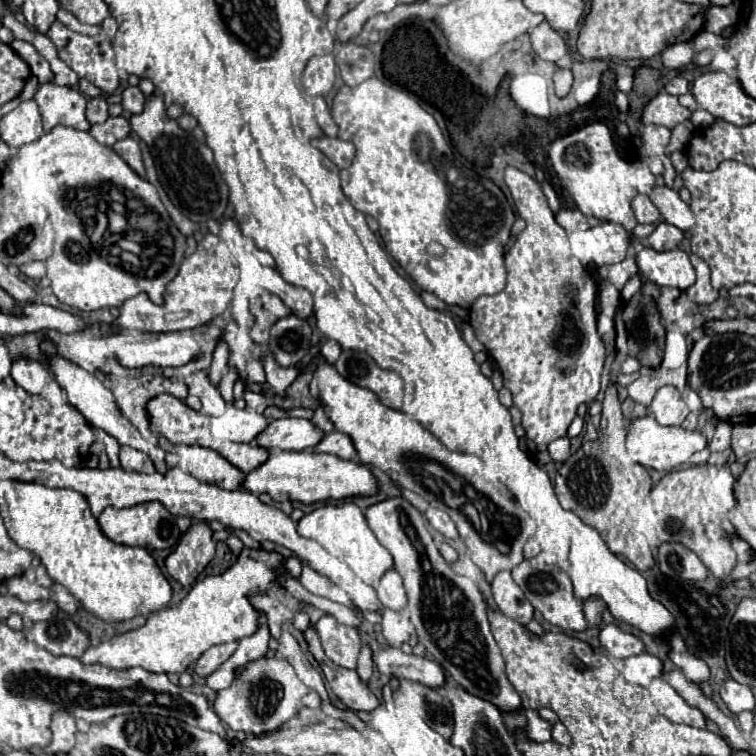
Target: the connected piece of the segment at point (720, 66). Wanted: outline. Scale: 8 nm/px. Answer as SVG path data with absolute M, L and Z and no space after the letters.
M724 49L724 51L718 51L714 61L710 63L708 67L710 71L724 71L724 73L734 73L734 59L730 57L730 53Z

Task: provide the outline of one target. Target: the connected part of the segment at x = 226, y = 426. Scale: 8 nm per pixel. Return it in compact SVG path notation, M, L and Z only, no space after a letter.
M228 407L222 417L214 417L210 423L210 431L218 439L252 443L264 429L268 427L268 419L260 413L250 413L238 407Z

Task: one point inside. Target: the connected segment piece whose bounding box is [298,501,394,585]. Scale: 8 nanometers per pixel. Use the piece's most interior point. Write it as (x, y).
(341, 529)

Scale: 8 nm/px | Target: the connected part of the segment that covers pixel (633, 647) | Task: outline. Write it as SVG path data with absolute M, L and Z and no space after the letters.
M610 623L600 631L600 643L612 657L632 657L644 651L642 639L632 633L622 631L618 625Z

